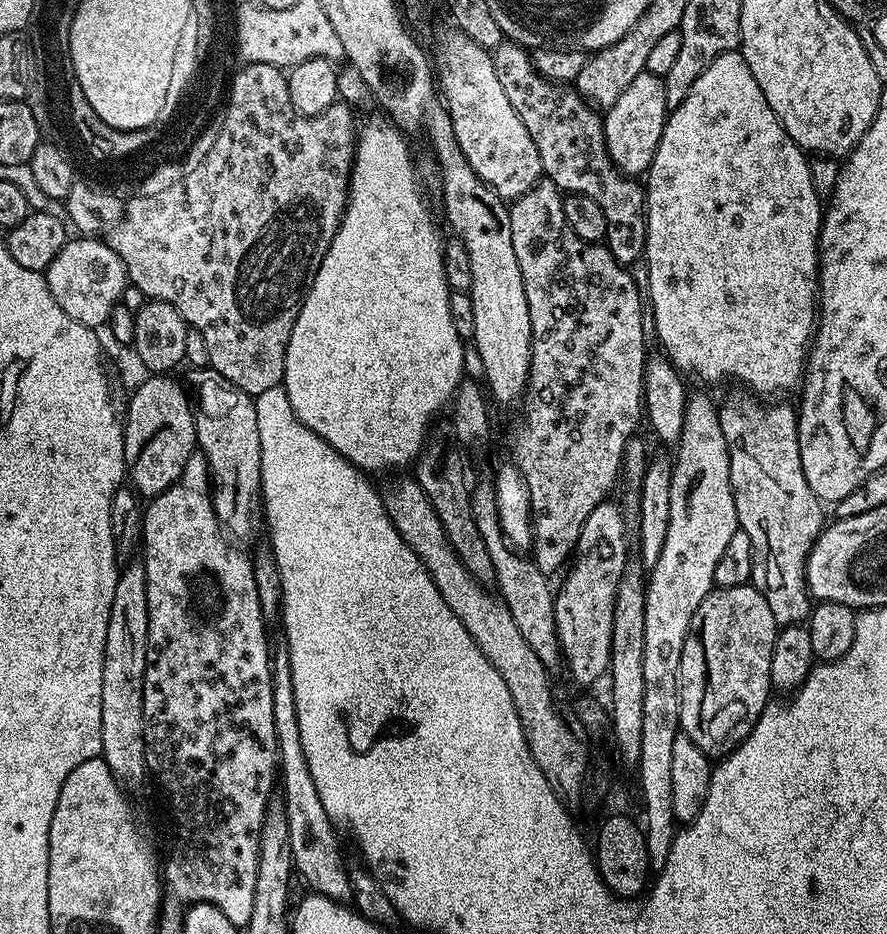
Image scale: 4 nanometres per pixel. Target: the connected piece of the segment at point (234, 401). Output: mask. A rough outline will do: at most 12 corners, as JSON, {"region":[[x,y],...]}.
{"region":[[216,382],[196,438],[233,541],[261,499],[256,402]]}

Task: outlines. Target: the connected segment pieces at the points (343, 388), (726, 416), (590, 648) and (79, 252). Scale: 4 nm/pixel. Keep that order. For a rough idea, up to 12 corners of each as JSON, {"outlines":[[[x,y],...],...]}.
{"outlines":[[[361,127],[282,387],[364,474],[465,379],[413,149]],[[788,404],[720,412],[739,529],[777,625],[814,607],[826,527]],[[623,510],[582,526],[555,593],[560,655],[580,684],[609,671],[630,563]],[[100,238],[69,239],[44,271],[67,316],[96,330],[127,286]]]}

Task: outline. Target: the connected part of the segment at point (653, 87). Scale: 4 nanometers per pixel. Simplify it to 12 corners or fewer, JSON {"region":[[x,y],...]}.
{"region":[[647,70],[603,117],[625,177],[647,173],[669,111],[665,81]]}

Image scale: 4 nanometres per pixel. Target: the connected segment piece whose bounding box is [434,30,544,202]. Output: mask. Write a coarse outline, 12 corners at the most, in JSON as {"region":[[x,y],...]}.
{"region":[[461,30],[434,60],[456,141],[515,202],[544,176],[493,53]]}

